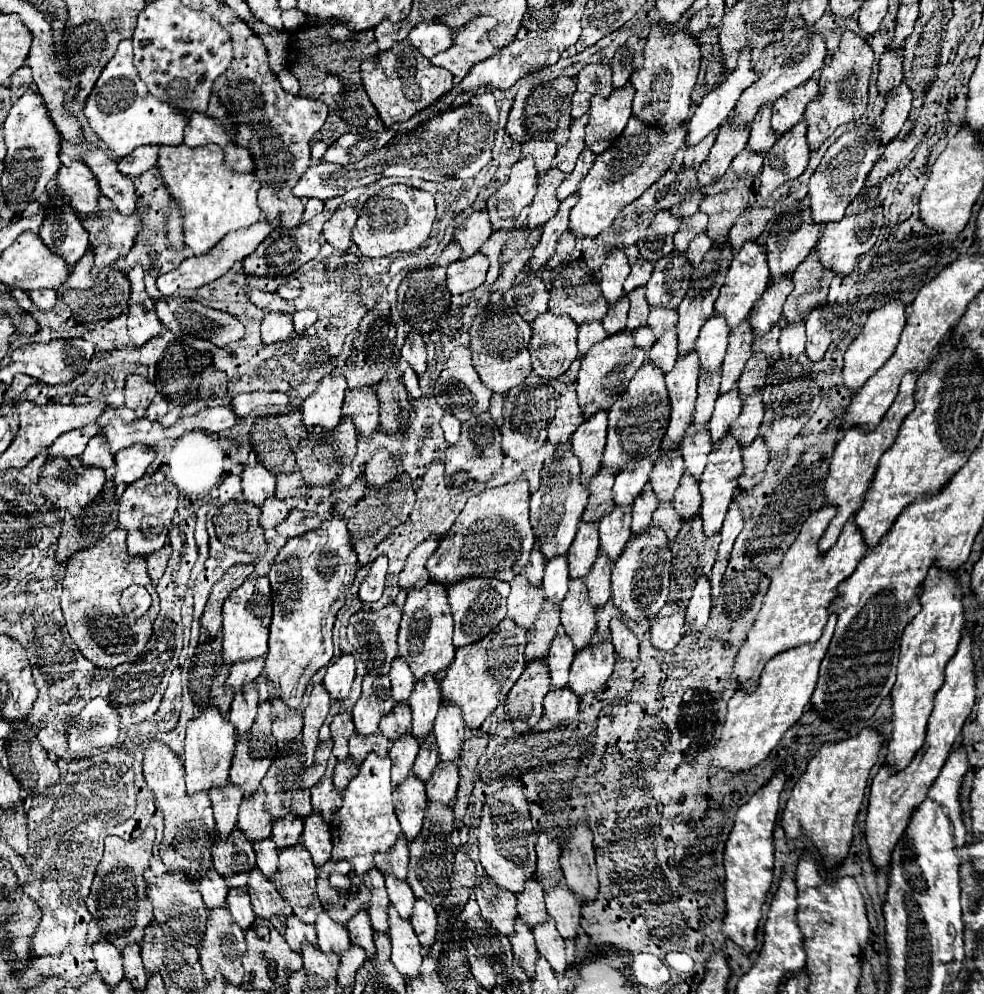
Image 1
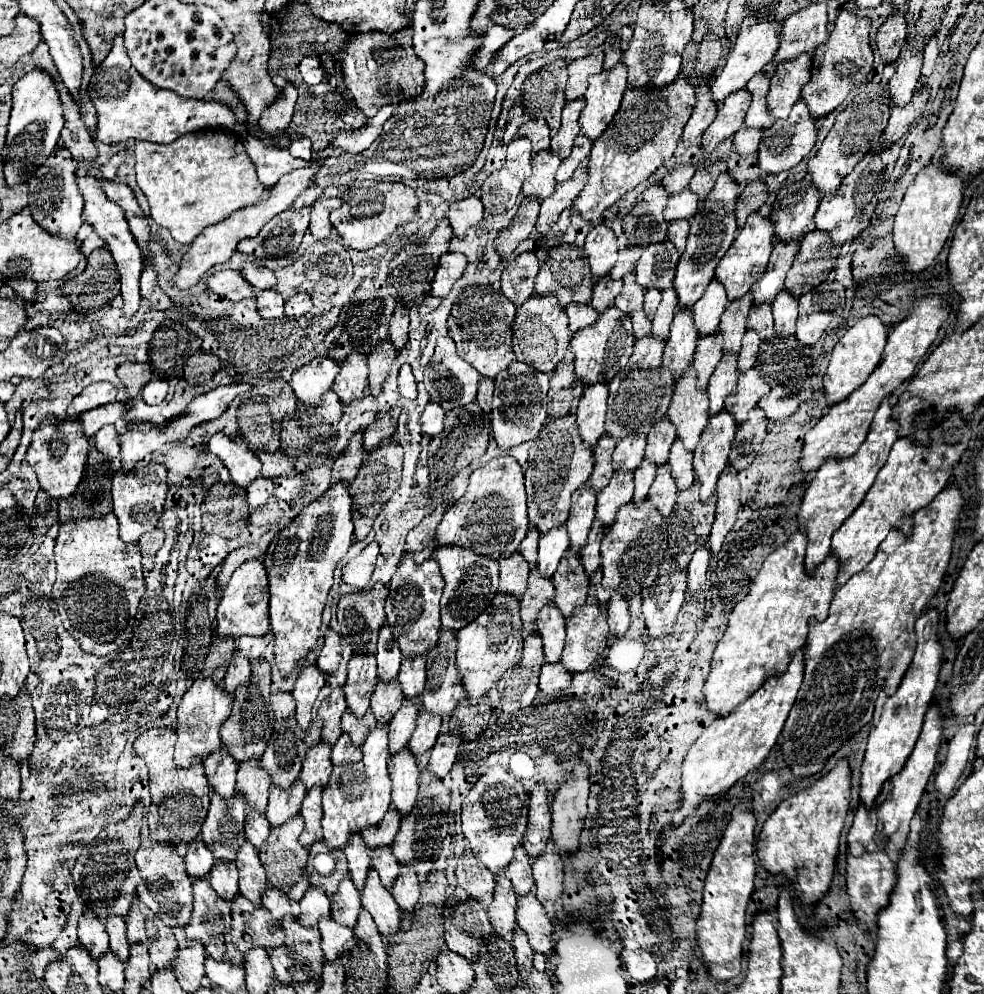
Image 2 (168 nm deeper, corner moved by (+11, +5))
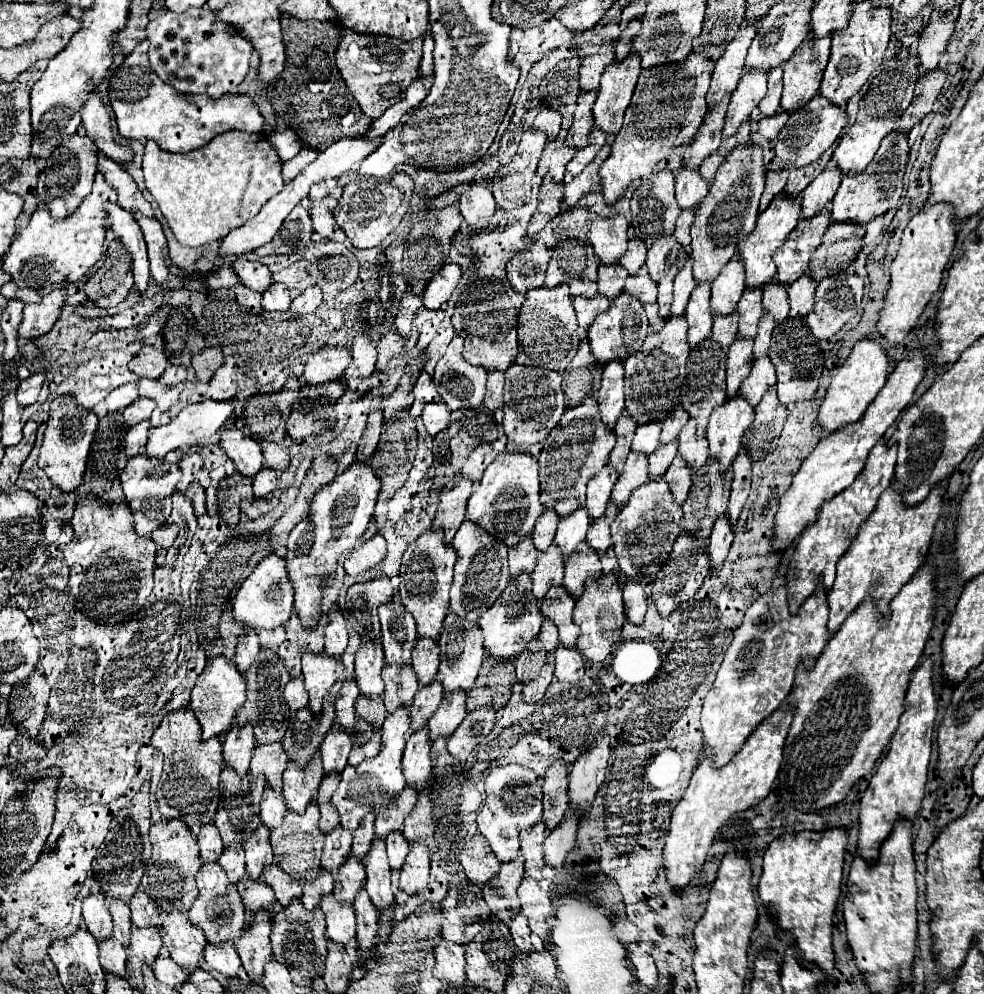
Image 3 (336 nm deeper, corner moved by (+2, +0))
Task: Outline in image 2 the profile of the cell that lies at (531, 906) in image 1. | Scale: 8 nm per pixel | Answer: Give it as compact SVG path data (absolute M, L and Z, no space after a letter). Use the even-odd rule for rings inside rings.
M522 845L516 847L514 857L510 865L506 867L506 875L510 877L516 895L524 895L532 891L534 877L532 877L532 867L530 867L530 855L522 849Z

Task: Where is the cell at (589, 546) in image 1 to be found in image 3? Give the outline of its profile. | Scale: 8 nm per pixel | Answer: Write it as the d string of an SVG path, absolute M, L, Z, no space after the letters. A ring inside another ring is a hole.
M603 468L599 474L595 474L587 484L587 510L589 518L595 522L605 512L605 506L609 502L613 484L617 482L619 474L613 468Z

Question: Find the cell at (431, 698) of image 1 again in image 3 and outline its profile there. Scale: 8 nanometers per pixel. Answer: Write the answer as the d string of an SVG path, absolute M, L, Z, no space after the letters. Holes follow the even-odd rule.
M429 638L417 640L417 644L413 648L411 668L417 674L417 680L419 680L421 686L429 686L435 680L437 666L439 666L439 646L437 646L437 642L429 640Z

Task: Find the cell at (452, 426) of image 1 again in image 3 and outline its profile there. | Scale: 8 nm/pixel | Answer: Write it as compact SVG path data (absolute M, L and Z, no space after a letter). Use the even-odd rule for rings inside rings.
M435 402L435 404L427 404L423 414L421 414L425 428L431 436L437 436L441 430L447 428L449 424L449 408L443 402Z

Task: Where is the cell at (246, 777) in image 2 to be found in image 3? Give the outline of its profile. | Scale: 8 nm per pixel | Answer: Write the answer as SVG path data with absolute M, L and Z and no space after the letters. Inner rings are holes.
M281 742L257 746L251 758L251 774L263 774L267 786L275 792L281 792L281 776L287 768L287 756L283 752Z

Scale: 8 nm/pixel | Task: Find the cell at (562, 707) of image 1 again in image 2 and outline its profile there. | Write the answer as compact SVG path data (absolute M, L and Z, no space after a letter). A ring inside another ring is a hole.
M544 663L542 665L542 673L540 673L540 691L544 691L546 695L560 695L570 687L572 681L572 673L568 669L564 669L564 665L558 663Z

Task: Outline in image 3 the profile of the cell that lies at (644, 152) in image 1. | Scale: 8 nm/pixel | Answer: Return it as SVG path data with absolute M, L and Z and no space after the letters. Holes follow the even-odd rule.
M689 54L683 62L641 72L623 126L611 144L611 154L599 168L607 206L615 206L617 200L625 196L629 184L645 176L649 178L661 160L695 136L707 114L705 94L709 90L713 66L715 64L709 58Z

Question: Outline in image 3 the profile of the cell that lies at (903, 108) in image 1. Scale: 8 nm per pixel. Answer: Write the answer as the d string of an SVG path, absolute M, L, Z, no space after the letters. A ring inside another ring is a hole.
M939 20L939 24L927 24L919 38L919 70L921 76L935 70L941 58L941 52L945 50L951 34L953 34L955 20Z

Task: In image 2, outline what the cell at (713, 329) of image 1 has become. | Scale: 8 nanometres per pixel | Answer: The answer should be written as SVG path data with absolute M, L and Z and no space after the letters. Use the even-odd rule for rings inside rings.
M714 277L710 281L710 285L706 287L704 295L700 297L700 301L694 305L694 323L696 323L696 329L700 335L708 335L718 329L720 315L724 313L726 305L728 305L726 289Z

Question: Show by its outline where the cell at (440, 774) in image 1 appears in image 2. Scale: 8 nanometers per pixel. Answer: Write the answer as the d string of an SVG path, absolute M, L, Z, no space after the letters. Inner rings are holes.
M458 729L454 731L446 731L438 737L434 749L430 751L430 763L428 769L436 775L436 777L446 777L452 769L452 765L456 763L458 757L458 747L462 743L462 735Z

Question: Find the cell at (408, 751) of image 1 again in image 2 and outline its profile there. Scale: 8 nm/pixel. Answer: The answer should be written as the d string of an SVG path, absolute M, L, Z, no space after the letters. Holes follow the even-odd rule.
M404 701L400 711L390 721L390 725L388 725L388 729L390 729L390 753L396 753L408 745L410 735L416 727L416 717L420 713L420 707L422 707L420 701Z

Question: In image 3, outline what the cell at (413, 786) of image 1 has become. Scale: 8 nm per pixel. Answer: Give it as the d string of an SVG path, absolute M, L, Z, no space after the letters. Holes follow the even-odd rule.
M427 728L417 730L409 736L405 752L403 752L403 774L407 780L407 786L413 786L413 790L421 792L431 776L431 760L429 760L429 734Z

